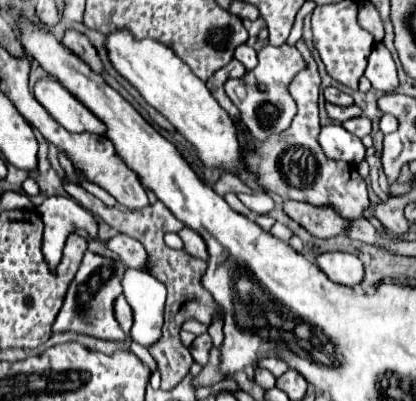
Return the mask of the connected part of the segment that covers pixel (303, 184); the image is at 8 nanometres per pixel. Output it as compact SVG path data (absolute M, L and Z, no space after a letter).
M299 40L295 48L301 52L307 66L295 76L288 87L291 96L297 102L297 114L293 118L293 124L287 132L283 132L281 136L271 136L263 144L259 142L255 144L251 138L247 138L245 126L237 124L235 128L239 132L237 136L239 136L241 150L245 154L245 164L249 172L257 174L257 180L261 180L261 188L265 188L265 192L277 192L281 198L299 200L313 206L329 206L337 214L349 220L357 220L363 216L365 208L369 206L365 180L359 178L359 174L355 174L353 164L329 160L321 152L321 146L317 144L317 136L321 132L319 108L317 108L321 78L317 72L317 64L311 52L307 50L305 42Z

